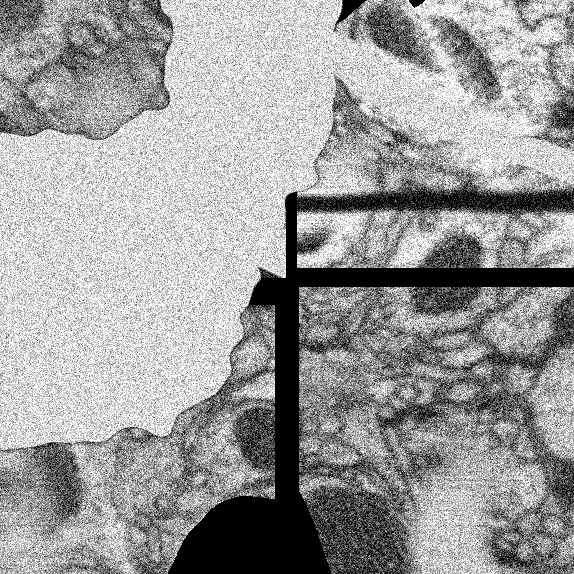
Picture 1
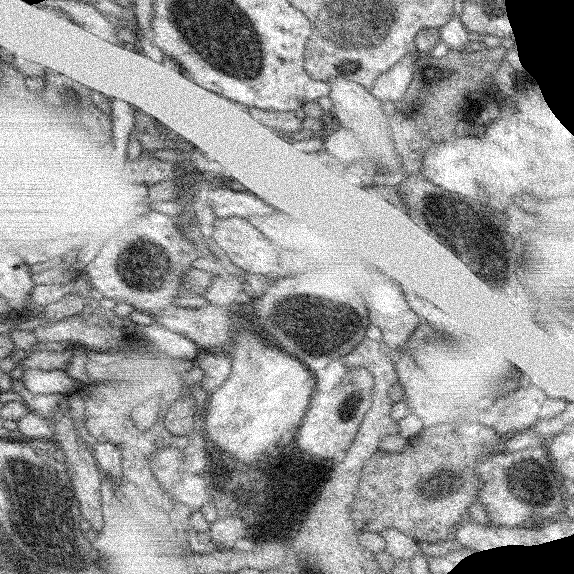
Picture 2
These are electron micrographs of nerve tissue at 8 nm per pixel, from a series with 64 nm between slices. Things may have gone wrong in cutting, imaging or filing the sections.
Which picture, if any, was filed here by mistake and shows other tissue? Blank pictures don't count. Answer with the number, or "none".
none

